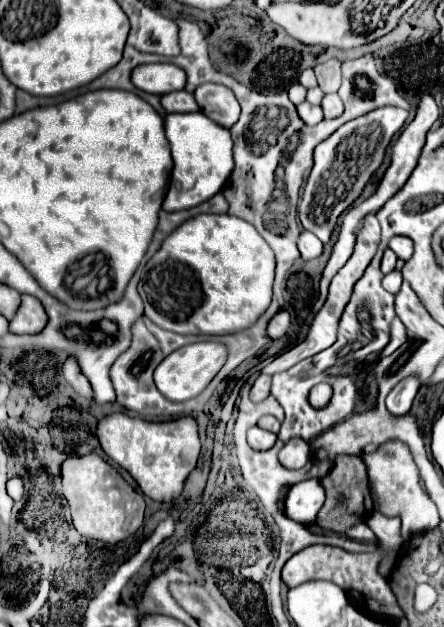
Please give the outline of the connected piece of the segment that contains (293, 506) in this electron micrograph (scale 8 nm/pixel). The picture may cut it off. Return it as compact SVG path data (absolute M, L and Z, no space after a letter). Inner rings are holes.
M317 478L295 484L285 498L285 514L301 524L313 524L325 502L325 490Z

